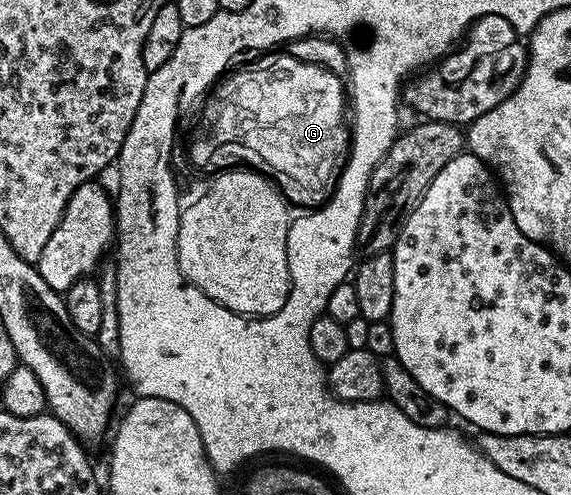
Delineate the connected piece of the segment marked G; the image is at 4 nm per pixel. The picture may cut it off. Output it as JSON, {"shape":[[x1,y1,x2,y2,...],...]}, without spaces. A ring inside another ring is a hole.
{"shape":[[288,53,282,55,268,67,255,67,252,71,239,71,236,75,228,74,206,96,199,128,191,139,189,163,199,173,218,173,234,168,236,164,247,169,258,169,273,180,288,204,296,208,299,206,299,209,318,209,335,190,341,153,349,147,349,127,345,122,345,83,339,80,340,76,334,71,296,59]]}

